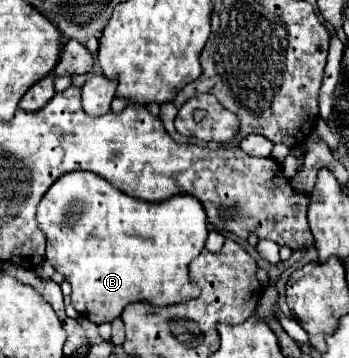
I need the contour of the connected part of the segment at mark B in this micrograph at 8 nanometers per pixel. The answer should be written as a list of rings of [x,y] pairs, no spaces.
[[[68,172],[62,174],[50,188],[48,192],[42,196],[40,204],[38,204],[38,224],[44,230],[48,244],[46,244],[46,262],[54,266],[56,272],[64,274],[64,278],[70,282],[72,286],[72,306],[80,312],[80,316],[84,316],[86,320],[94,322],[94,324],[102,324],[102,322],[112,322],[114,318],[118,318],[124,310],[124,306],[136,302],[136,300],[146,300],[146,302],[154,302],[156,306],[166,306],[172,302],[182,302],[188,298],[194,298],[196,294],[200,294],[200,290],[190,282],[188,278],[188,264],[192,262],[192,258],[196,258],[202,250],[204,250],[204,242],[206,242],[206,234],[208,234],[208,220],[206,220],[206,212],[204,206],[190,194],[182,192],[176,194],[164,202],[142,202],[138,198],[130,198],[128,194],[118,192],[118,188],[114,188],[110,182],[106,182],[102,176],[94,174],[94,172]]]

